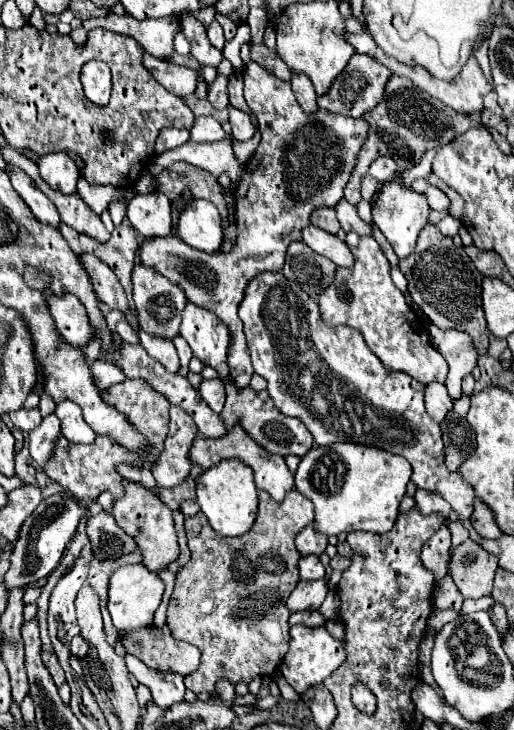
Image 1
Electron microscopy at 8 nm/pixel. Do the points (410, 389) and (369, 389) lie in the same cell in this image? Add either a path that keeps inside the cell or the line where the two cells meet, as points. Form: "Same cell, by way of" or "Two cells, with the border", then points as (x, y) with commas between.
Same cell, by way of (388, 402)

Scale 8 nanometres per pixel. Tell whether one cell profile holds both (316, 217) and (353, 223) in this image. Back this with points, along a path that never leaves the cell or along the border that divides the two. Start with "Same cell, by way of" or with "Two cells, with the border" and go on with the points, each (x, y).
Two cells, with the border (334, 208), (337, 215), (337, 220), (339, 220), (340, 222), (341, 229)

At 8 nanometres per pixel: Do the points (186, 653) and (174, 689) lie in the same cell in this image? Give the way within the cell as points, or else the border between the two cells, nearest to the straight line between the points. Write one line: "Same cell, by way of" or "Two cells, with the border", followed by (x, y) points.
Two cells, with the border (126, 654), (136, 656), (149, 668), (153, 668), (153, 670), (174, 672), (184, 677)

